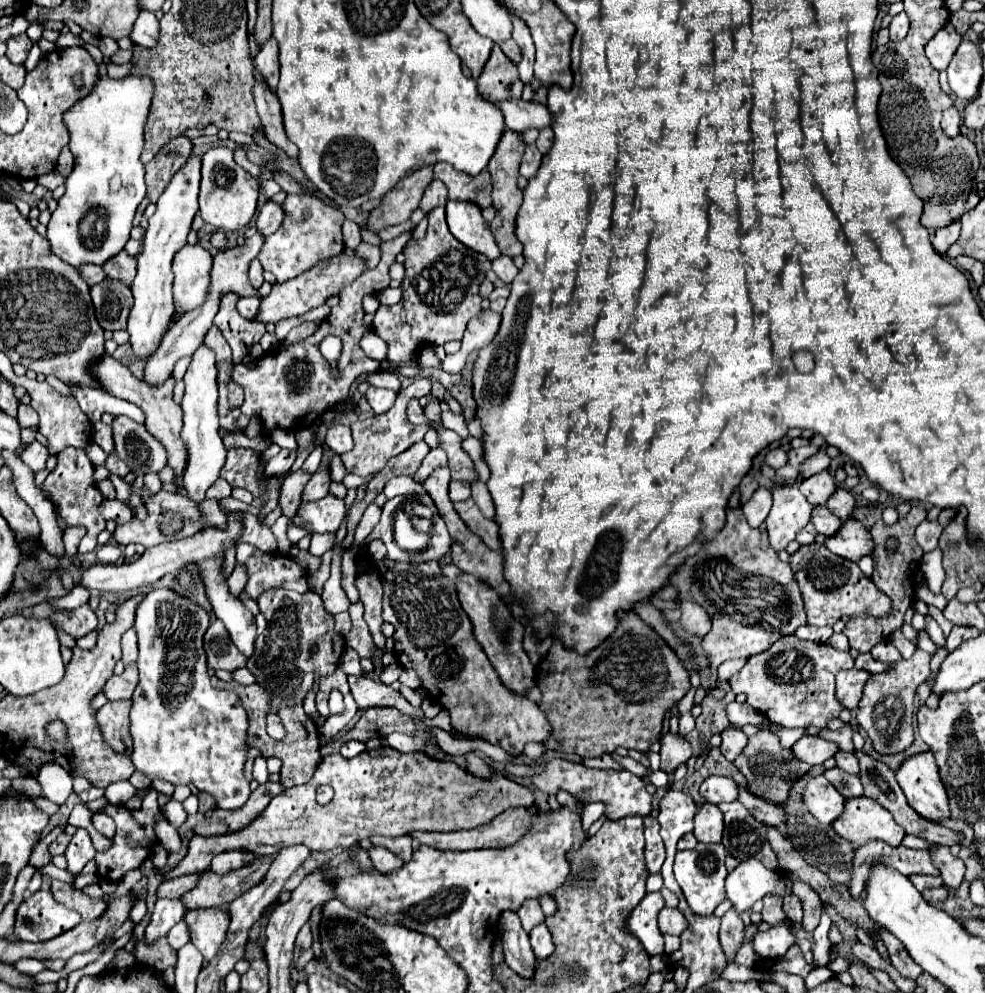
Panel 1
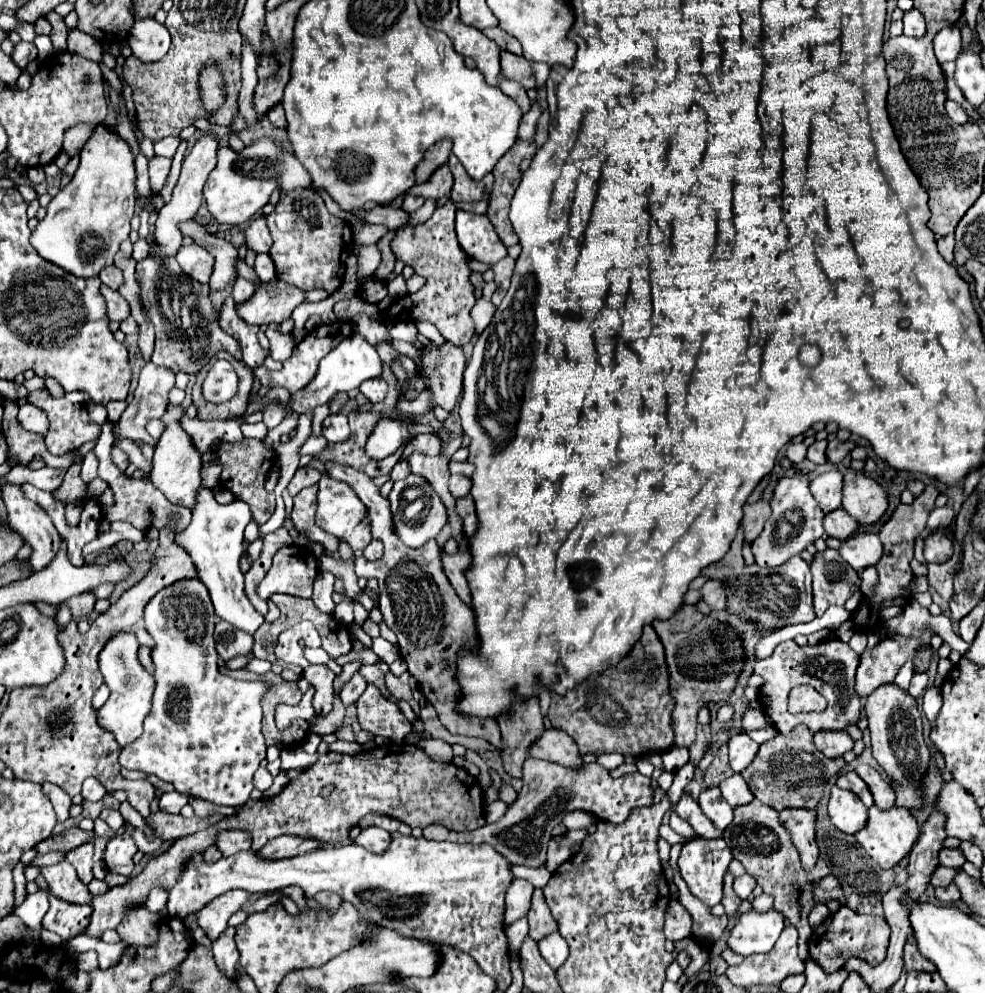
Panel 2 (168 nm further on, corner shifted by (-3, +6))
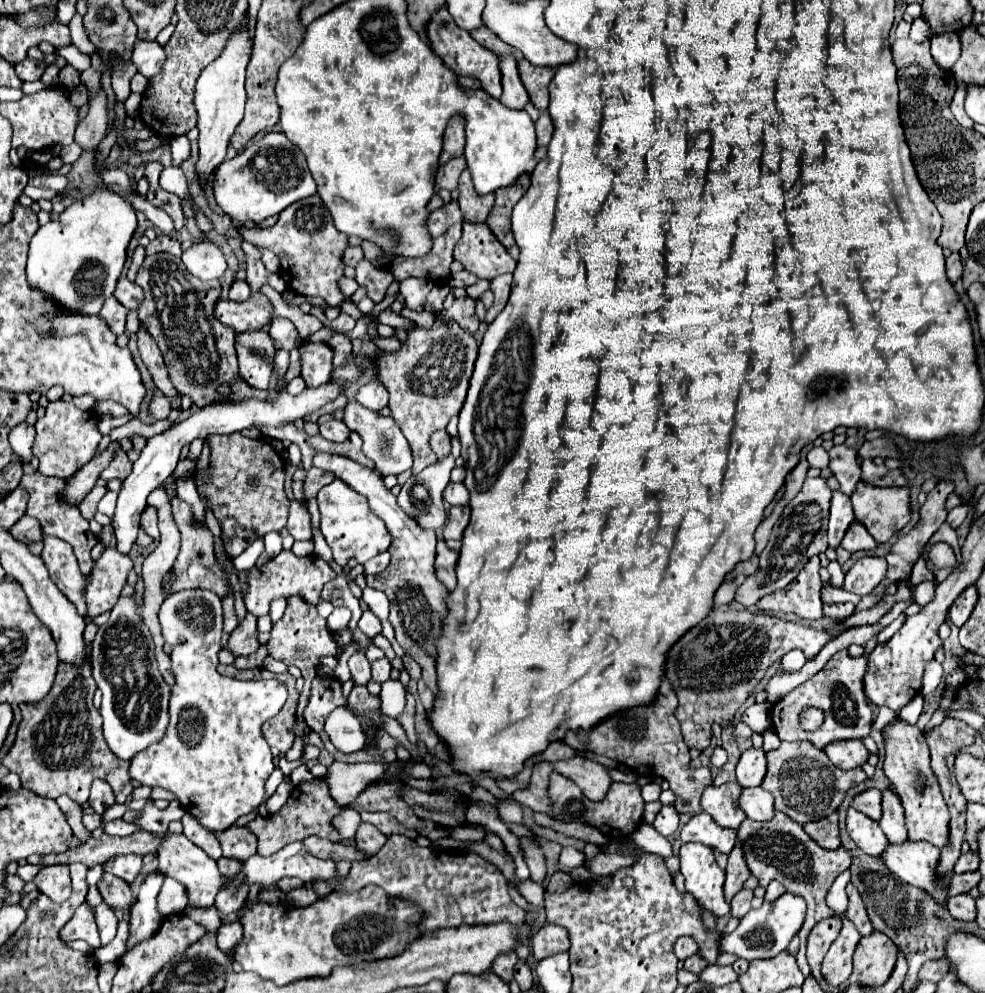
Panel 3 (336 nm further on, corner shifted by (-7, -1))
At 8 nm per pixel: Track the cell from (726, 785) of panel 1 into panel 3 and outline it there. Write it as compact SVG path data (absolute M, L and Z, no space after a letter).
M744 788L740 796L740 808L750 820L768 822L774 818L774 796L764 788Z

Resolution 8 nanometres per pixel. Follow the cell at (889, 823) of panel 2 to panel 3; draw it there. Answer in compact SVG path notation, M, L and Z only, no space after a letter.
M908 840L906 844L900 846L890 844L882 860L902 882L924 890L940 906L946 906L948 884L942 884L938 878L938 862L940 862L938 848L926 842Z

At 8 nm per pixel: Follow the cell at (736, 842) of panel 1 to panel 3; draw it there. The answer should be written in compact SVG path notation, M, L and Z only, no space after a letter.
M776 812L774 820L762 824L762 822L754 822L754 820L744 820L744 824L740 824L738 828L738 840L744 848L744 856L748 862L748 868L752 870L752 874L758 878L760 886L768 886L770 880L778 880L784 884L786 892L790 894L798 894L804 896L804 900L808 902L808 912L806 912L806 920L802 930L798 932L800 936L800 952L798 952L798 966L802 970L804 976L810 976L810 968L806 962L806 938L812 930L812 926L828 916L838 916L842 920L842 934L848 936L848 948L850 948L850 972L852 972L852 954L862 938L862 934L854 928L854 924L848 920L846 912L836 914L834 910L828 908L826 904L826 894L832 886L832 882L836 880L836 876L840 872L844 872L846 868L850 868L852 864L852 856L848 854L846 848L836 848L836 850L826 850L820 848L806 832L800 824L796 824L790 816Z

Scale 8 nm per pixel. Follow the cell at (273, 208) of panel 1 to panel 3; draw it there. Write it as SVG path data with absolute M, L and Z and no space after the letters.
M242 242L242 250L246 252L246 258L248 258L246 260L246 264L248 264L248 268L246 268L246 274L248 274L246 282L248 282L252 292L258 292L264 284L269 284L280 293L286 290L286 282L280 276L280 272L271 273L264 268L264 264L260 260L258 246L254 246L250 242Z

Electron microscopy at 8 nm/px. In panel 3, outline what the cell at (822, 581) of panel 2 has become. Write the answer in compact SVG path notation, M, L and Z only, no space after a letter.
M832 604L832 606L824 606L824 616L828 618L836 618L836 620L844 620L848 616L852 616L856 610L856 604Z

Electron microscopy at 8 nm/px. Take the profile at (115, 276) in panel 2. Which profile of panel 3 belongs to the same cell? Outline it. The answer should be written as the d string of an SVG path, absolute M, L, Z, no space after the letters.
M120 278L118 280L118 288L114 290L114 296L116 300L120 300L122 306L126 306L128 310L136 310L142 300L144 300L144 292L142 288L136 284L136 282L130 282L126 278Z

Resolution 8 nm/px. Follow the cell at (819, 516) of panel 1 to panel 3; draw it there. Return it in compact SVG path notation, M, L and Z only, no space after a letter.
M854 522L850 526L850 532L846 532L844 540L842 540L842 548L848 552L858 552L858 550L876 550L876 540L868 534L866 526L860 522Z

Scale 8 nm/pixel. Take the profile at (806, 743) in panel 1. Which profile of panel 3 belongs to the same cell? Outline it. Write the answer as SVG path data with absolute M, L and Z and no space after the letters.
M840 740L838 744L828 744L824 752L830 758L830 762L842 770L858 768L858 766L866 764L866 760L870 756L870 752L866 750L862 740L852 740L852 742Z

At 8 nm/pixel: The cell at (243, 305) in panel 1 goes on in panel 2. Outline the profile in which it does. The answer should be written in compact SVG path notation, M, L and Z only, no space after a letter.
M238 277L238 279L234 281L232 297L234 297L234 301L236 301L238 305L242 305L244 301L248 301L248 299L254 295L254 291L256 291L256 287L254 287L250 281L246 281L246 279Z

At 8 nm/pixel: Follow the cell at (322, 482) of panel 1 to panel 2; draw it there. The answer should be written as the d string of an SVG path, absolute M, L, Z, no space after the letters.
M318 485L302 489L294 497L294 511L292 511L292 521L298 531L305 532L312 541L320 542L324 545L326 552L333 554L338 550L339 539L314 523L314 513L316 513L316 493Z

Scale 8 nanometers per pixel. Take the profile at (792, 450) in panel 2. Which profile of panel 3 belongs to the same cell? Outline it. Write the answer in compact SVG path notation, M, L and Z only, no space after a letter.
M820 446L820 448L812 448L812 450L808 452L808 462L810 462L812 468L824 470L824 468L830 464L830 456L828 456L828 452L826 452L822 446Z

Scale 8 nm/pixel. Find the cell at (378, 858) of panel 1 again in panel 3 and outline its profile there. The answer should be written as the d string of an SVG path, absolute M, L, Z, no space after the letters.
M362 822L356 830L354 842L356 842L358 850L366 852L368 856L374 856L386 844L386 836L376 826L372 826L368 822Z

